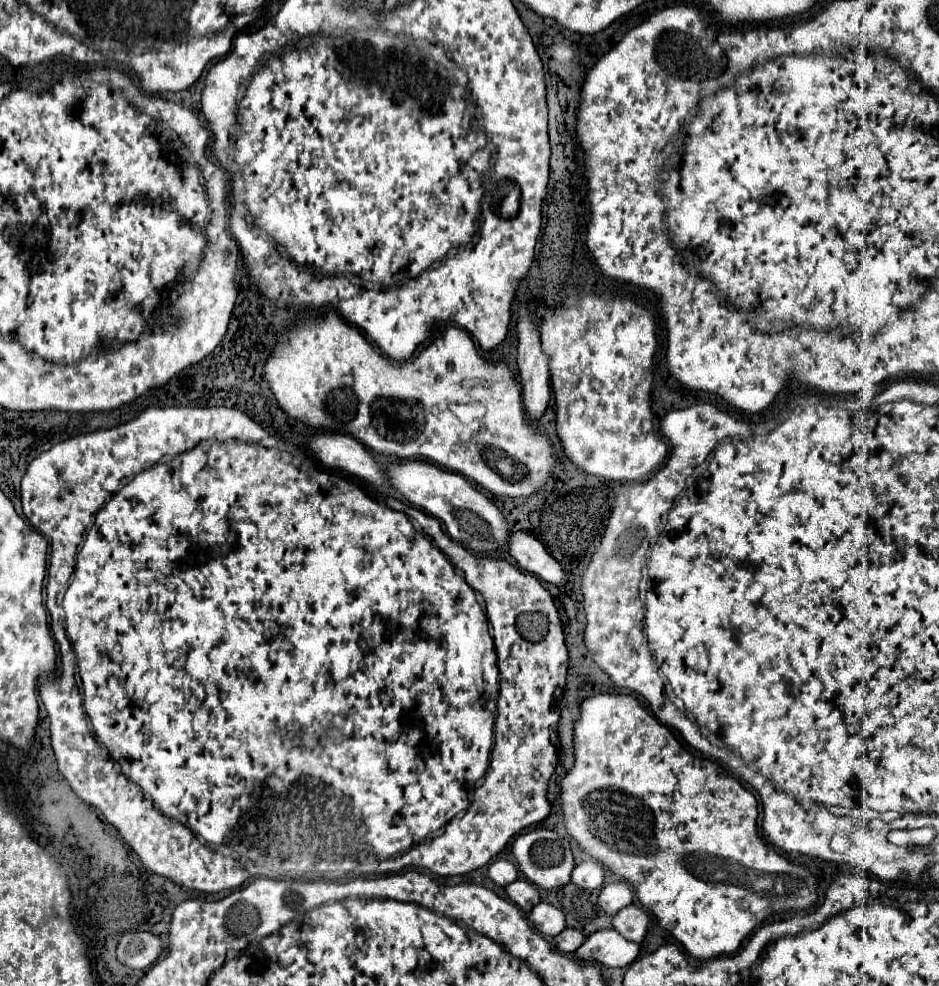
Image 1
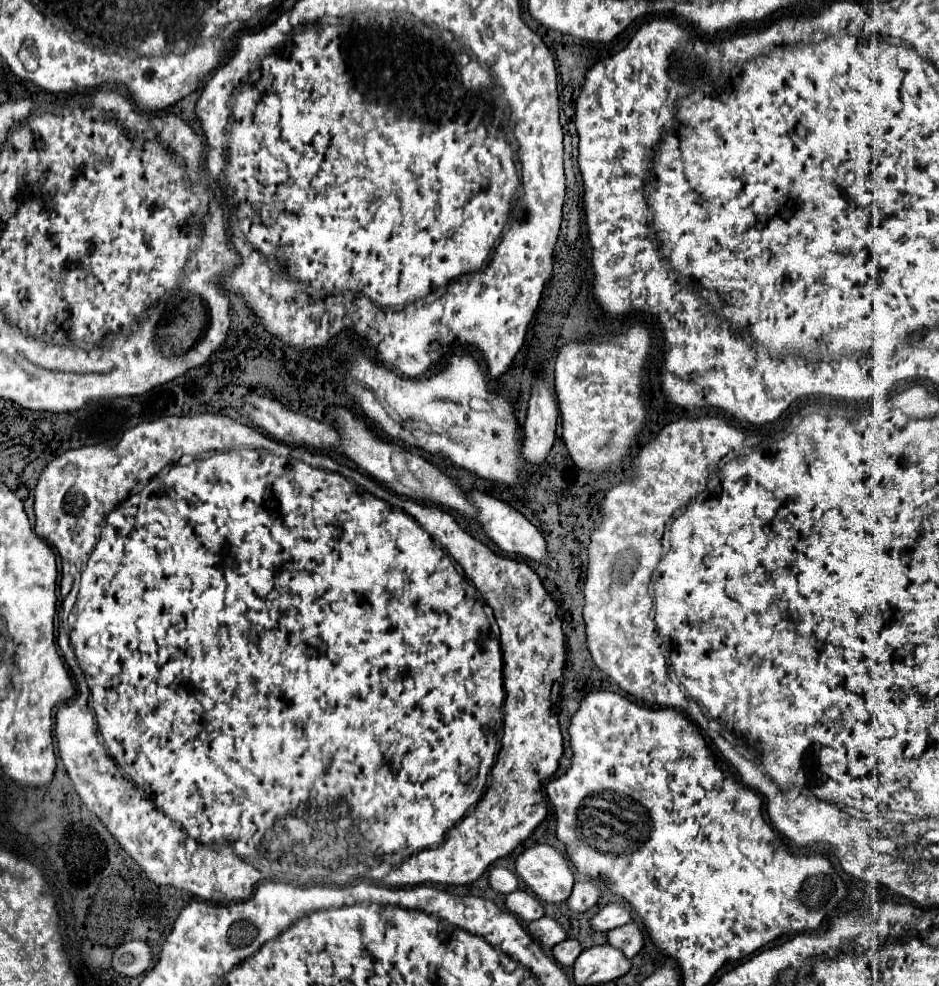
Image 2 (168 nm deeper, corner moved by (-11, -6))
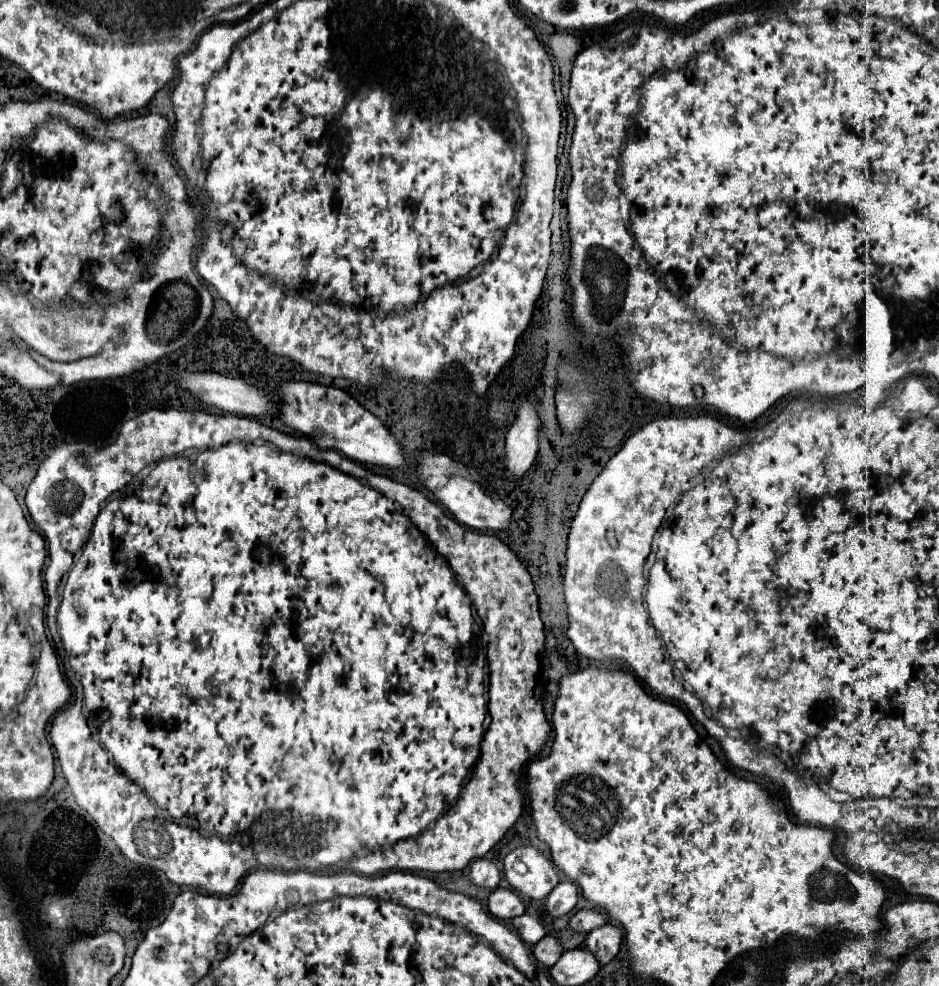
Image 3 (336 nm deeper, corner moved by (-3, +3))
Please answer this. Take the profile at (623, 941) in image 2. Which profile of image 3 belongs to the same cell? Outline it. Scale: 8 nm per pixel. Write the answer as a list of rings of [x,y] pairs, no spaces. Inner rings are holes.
[[[604,924],[596,930],[592,930],[584,940],[586,948],[592,954],[596,954],[596,960],[602,966],[608,964],[618,954],[620,942],[622,942],[622,930],[614,924]]]

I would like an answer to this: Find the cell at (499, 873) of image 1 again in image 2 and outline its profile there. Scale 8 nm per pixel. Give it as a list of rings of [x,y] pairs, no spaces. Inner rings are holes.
[[[494,867],[490,871],[490,887],[496,891],[496,893],[512,893],[518,889],[518,877],[514,873],[510,873],[508,869],[504,867]]]

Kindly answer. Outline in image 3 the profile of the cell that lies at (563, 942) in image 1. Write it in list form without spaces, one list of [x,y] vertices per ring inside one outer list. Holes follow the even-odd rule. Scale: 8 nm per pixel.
[[[546,936],[544,940],[540,940],[540,942],[532,948],[532,954],[534,954],[536,962],[542,964],[544,968],[554,966],[554,962],[562,956],[562,952],[564,952],[564,950],[562,950],[560,942],[558,942],[556,938],[552,938],[552,936]]]

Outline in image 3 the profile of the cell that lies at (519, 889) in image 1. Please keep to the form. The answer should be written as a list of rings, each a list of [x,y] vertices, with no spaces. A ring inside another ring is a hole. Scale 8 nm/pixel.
[[[496,888],[490,898],[488,898],[488,912],[494,918],[500,920],[512,920],[520,914],[524,914],[526,906],[522,904],[520,896],[514,890],[506,890],[506,888]]]

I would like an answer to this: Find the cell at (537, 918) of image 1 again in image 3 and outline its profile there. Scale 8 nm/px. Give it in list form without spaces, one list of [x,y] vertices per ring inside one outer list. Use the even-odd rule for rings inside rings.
[[[522,914],[522,916],[514,918],[512,926],[528,946],[534,946],[538,940],[542,940],[546,936],[546,930],[540,924],[540,920],[530,914]]]

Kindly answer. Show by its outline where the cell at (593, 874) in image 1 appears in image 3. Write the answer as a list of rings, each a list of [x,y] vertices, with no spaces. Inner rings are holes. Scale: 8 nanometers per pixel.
[[[560,882],[546,898],[546,912],[550,916],[564,916],[568,914],[578,902],[578,890],[572,882]]]

